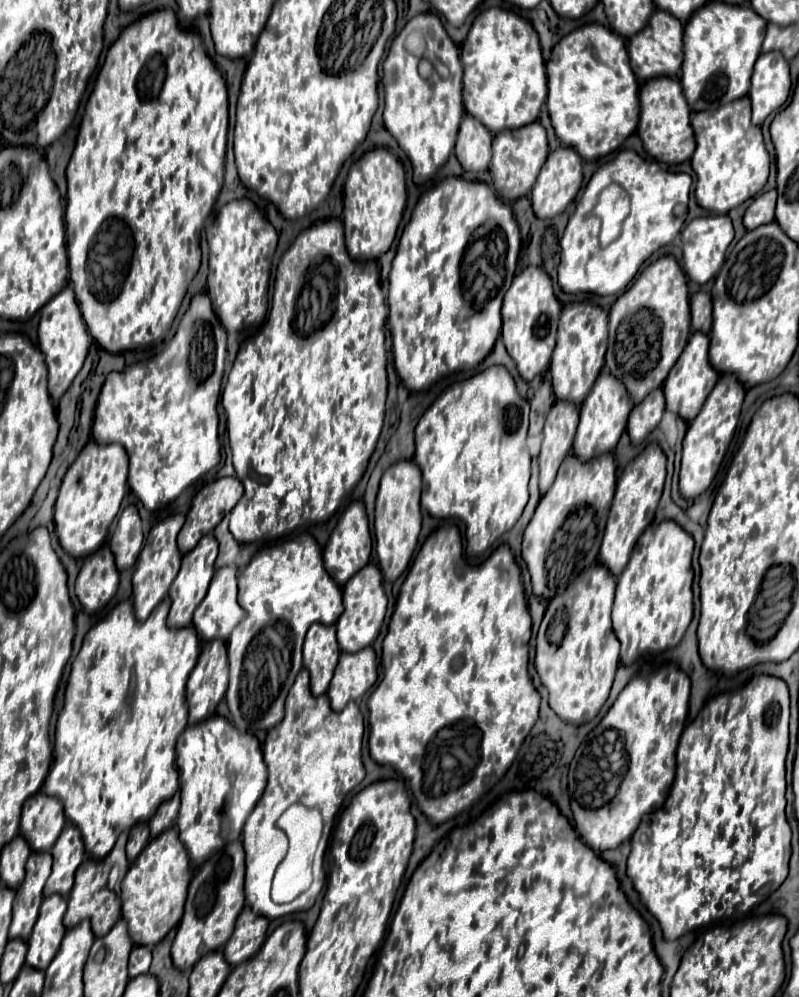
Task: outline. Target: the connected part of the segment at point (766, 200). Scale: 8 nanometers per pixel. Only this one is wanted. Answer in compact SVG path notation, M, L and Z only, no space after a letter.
M768 190L768 192L756 196L744 212L746 230L754 230L760 224L772 222L774 220L774 206L776 206L776 190Z

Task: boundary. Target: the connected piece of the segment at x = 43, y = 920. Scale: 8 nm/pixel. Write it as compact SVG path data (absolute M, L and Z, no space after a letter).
M52 894L44 898L44 904L40 906L40 916L28 938L28 956L26 956L28 966L46 970L48 964L52 962L66 932L62 922L64 912L66 912L64 896Z

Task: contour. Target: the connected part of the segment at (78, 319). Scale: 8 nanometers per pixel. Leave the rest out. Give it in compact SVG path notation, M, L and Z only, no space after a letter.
M66 286L62 292L58 292L52 300L48 300L42 306L40 326L38 326L38 346L40 346L40 350L44 352L44 358L46 358L48 392L54 400L58 400L68 390L74 376L80 372L90 344L92 344L92 338L88 334L88 328L84 324L84 318L80 314L78 304L76 304L74 292L72 292L70 286Z

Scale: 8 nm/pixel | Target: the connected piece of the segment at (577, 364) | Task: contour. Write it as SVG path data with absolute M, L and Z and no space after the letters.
M570 302L564 306L558 322L558 342L550 362L552 389L558 400L568 400L580 406L590 392L600 368L604 366L604 354L608 344L608 312L590 302Z

